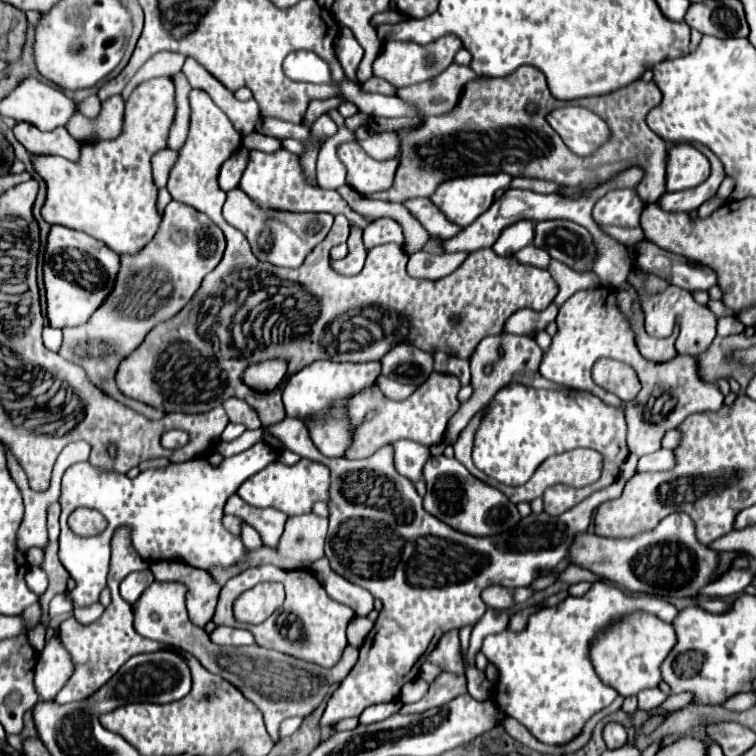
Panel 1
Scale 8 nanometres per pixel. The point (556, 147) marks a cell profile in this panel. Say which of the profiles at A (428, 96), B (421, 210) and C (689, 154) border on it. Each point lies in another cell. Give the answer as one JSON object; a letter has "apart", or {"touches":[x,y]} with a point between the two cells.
{"A":{"touches":[460,99]},"B":{"touches":[415,198]},"C":{"touches":[665,169]}}

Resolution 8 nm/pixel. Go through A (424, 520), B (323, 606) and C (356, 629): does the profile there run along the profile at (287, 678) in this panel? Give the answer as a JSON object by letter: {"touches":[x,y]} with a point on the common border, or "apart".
{"A":{"touches":[336,684]},"B":{"touches":[316,663]},"C":{"touches":[353,646]}}

